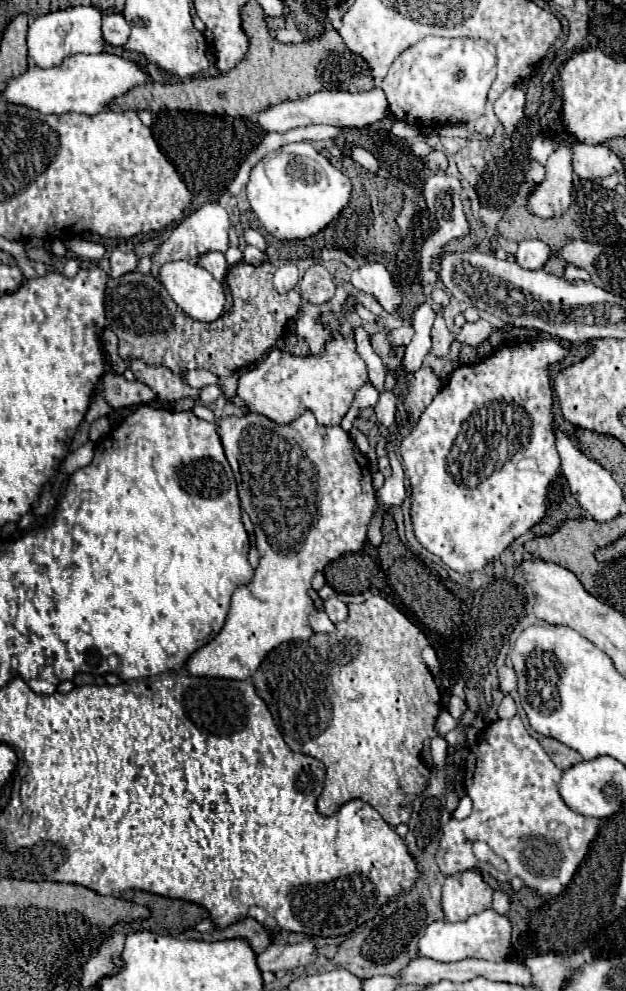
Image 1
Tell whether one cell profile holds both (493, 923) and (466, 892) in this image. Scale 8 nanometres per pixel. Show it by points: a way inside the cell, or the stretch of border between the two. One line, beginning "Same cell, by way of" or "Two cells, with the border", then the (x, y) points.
Two cells, with the border (444, 919), (447, 922), (464, 922), (467, 921), (467, 918), (470, 918), (475, 914), (483, 913), (485, 910), (491, 908)

